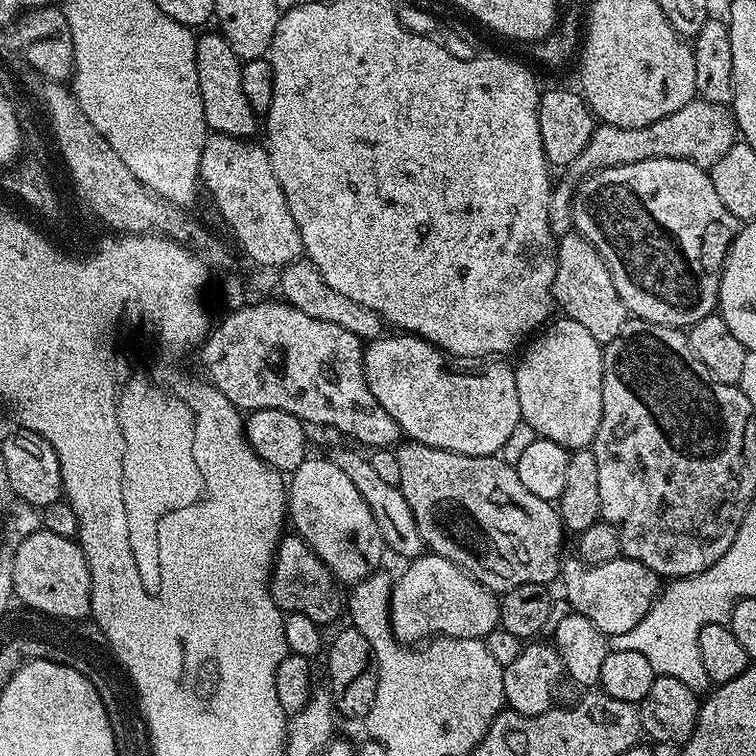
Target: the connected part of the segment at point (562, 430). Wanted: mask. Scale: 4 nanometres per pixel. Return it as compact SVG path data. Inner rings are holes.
M553 319L531 341L533 344L523 349L524 357L520 365L515 365L520 419L533 427L537 437L558 442L569 450L584 450L602 422L604 348L586 326L559 319Z

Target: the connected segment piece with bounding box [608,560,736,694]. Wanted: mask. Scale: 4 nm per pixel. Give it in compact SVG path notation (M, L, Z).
M720 560L710 566L710 570L702 570L693 576L681 576L673 579L672 584L663 589L653 599L648 612L634 626L634 630L617 632L608 637L611 651L638 650L646 662L655 670L657 676L678 678L685 686L697 694L709 691L710 681L706 674L706 666L702 666L702 654L698 654L698 634L702 634L702 626L711 624L727 624L732 605L736 603L733 596L726 592L726 584L720 580L724 570L720 568Z

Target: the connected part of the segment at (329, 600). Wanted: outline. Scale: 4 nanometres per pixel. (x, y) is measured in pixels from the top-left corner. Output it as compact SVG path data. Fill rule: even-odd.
M285 534L280 538L276 548L276 561L272 564L272 597L280 611L287 614L306 614L310 622L327 626L336 615L342 612L341 589L332 572L314 550L310 550L308 543L295 534Z

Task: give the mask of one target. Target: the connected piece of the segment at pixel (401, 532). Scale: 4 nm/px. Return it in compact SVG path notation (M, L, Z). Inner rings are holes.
M338 444L336 448L328 452L328 458L334 462L338 470L346 474L354 486L358 489L358 494L366 498L366 504L370 506L371 513L374 514L375 522L378 524L379 532L382 534L385 547L404 560L415 559L425 551L424 539L418 534L417 524L414 522L413 511L410 510L409 503L395 484L383 482L382 478L375 473L374 466L371 466L367 457L361 451L352 451Z

